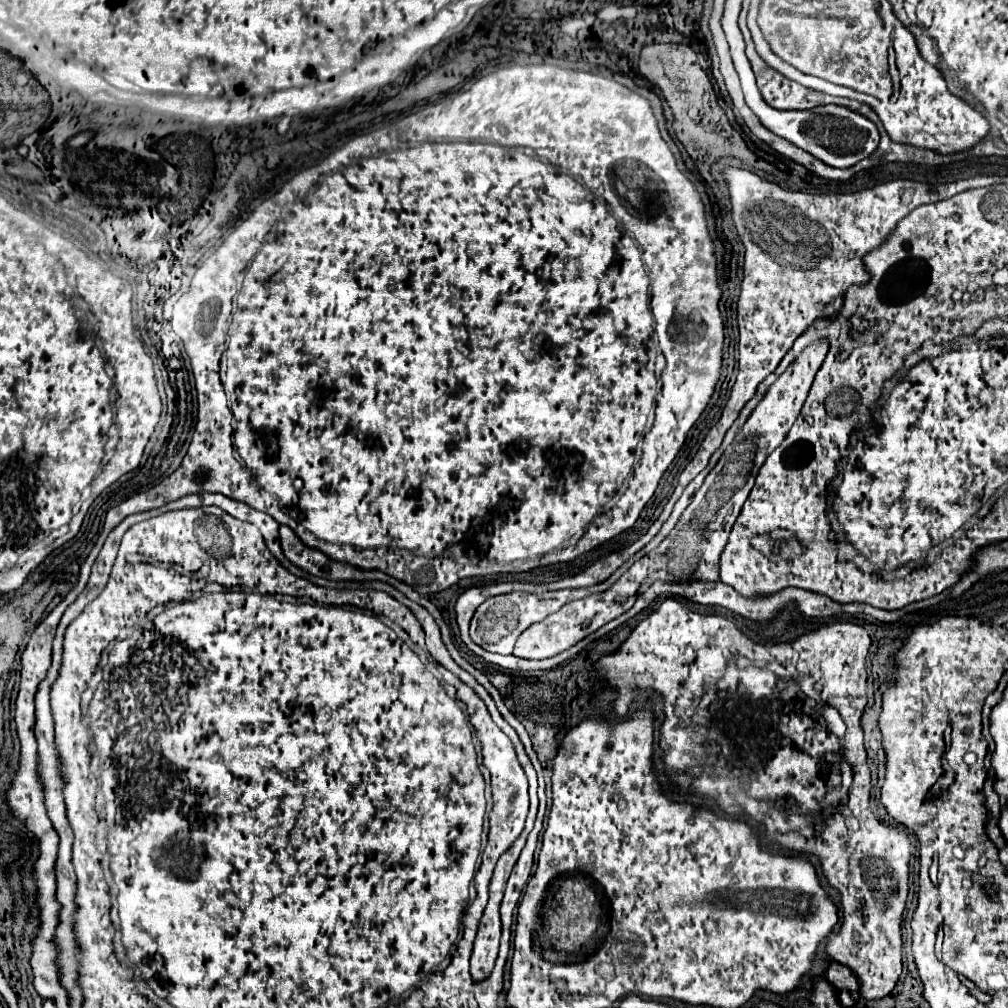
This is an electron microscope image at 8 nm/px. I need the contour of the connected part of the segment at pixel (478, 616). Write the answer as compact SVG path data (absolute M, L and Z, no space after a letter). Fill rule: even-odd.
M566 588L566 590L556 590L554 594L520 594L520 592L510 592L510 594L498 594L492 596L490 600L482 602L478 606L478 612L472 618L470 624L470 638L482 646L488 652L498 652L498 654L512 654L514 644L518 636L532 626L534 622L544 620L548 614L560 610L566 602L582 598L582 588ZM516 630L516 634L512 634Z

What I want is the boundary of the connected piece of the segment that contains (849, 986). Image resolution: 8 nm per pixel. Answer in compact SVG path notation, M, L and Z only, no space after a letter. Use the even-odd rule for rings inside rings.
M830 962L824 976L834 986L836 996L842 1006L854 1006L858 1002L858 996L860 996L858 994L858 980L850 968L846 968L838 962Z

